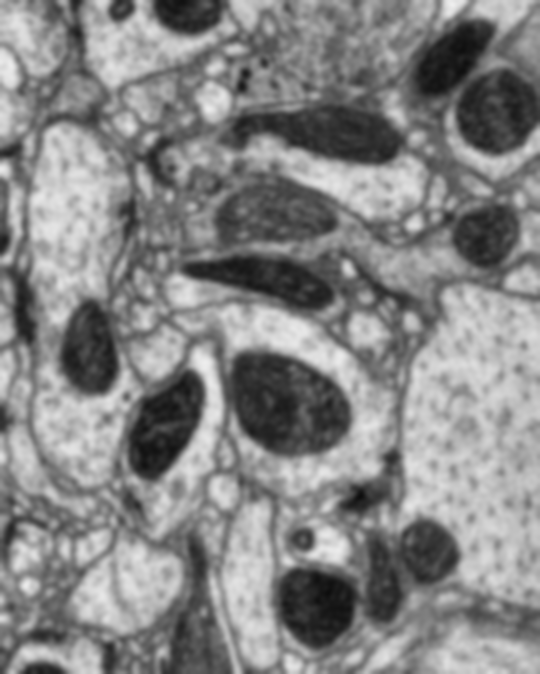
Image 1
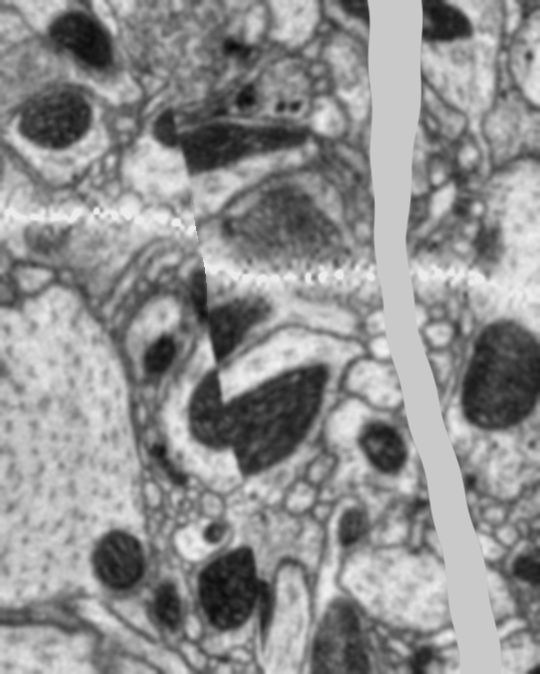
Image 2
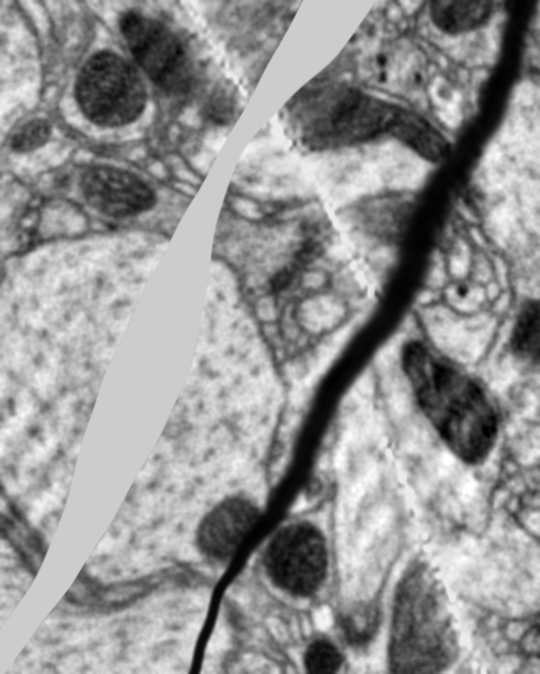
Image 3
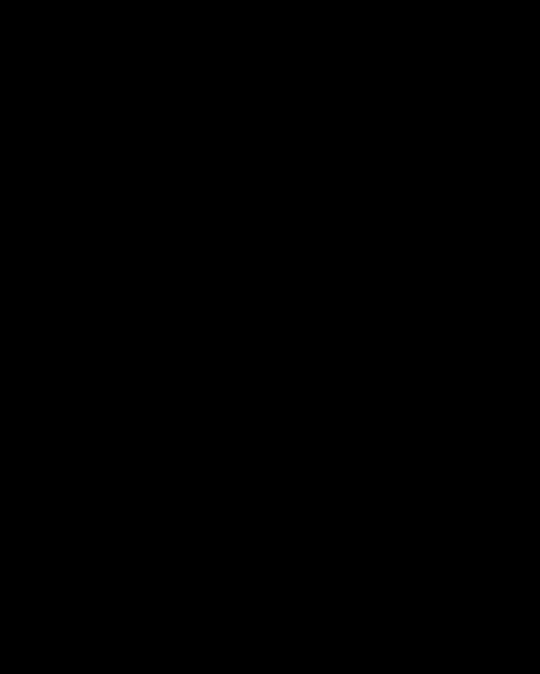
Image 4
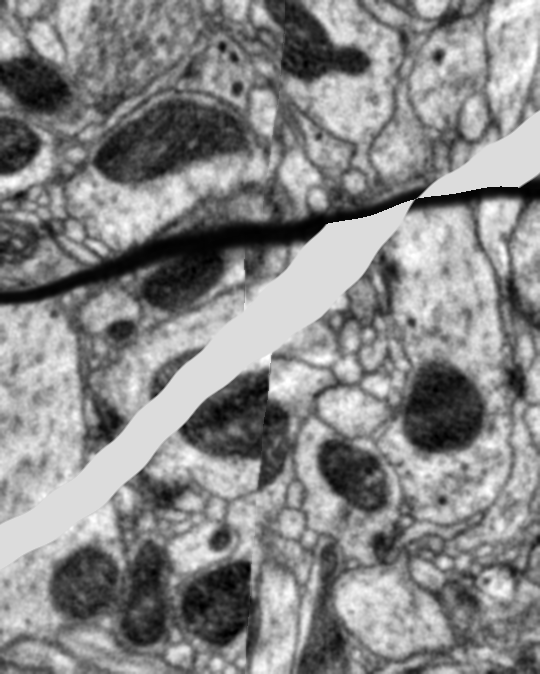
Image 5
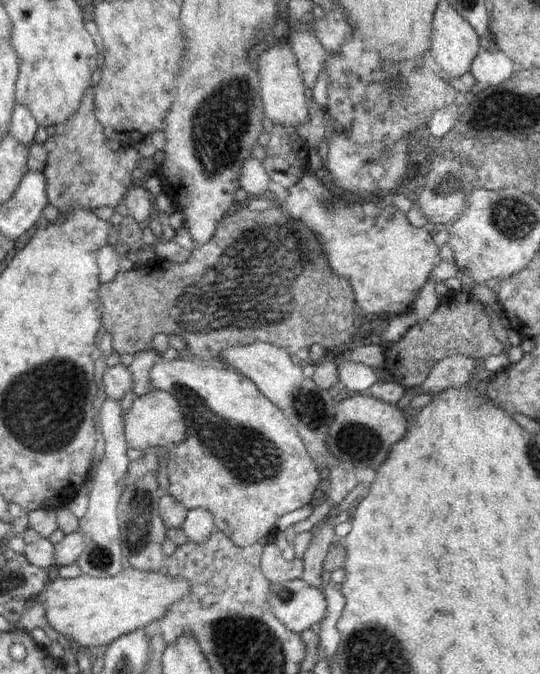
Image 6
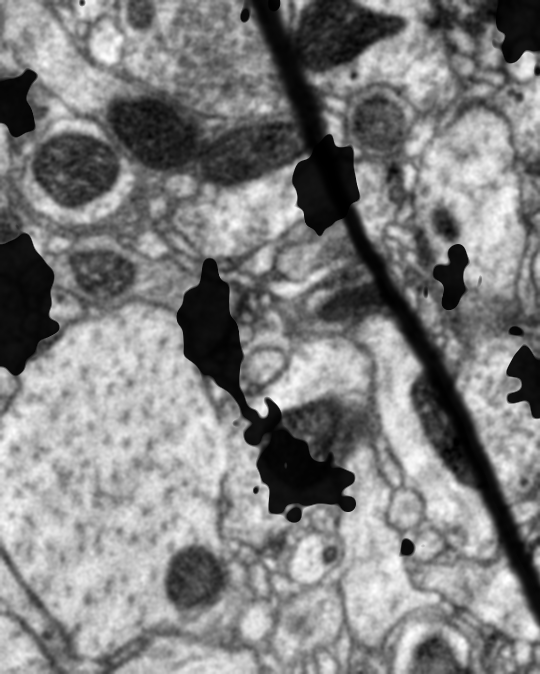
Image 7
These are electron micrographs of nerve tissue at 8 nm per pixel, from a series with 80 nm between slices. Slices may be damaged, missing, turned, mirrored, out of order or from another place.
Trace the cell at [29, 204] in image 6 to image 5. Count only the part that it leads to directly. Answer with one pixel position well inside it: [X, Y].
[494, 216]

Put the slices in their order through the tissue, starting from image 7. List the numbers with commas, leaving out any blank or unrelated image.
7, 3, 1, 5, 2, 6

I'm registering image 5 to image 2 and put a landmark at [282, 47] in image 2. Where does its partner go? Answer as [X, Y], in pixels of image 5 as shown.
[221, 21]

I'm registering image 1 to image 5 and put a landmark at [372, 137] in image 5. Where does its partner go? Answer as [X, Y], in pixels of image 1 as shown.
[106, 85]

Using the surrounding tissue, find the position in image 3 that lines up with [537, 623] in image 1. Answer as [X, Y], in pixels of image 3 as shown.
[107, 603]

